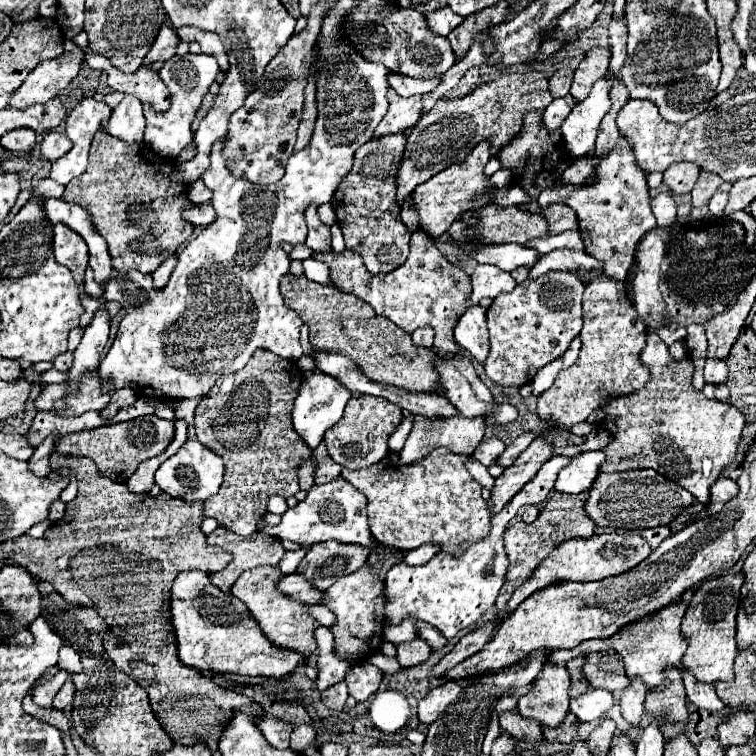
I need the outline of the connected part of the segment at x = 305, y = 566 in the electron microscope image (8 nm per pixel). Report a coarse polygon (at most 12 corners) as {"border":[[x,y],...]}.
{"border":[[337,540],[311,546],[299,572],[319,590],[357,572],[369,548]]}

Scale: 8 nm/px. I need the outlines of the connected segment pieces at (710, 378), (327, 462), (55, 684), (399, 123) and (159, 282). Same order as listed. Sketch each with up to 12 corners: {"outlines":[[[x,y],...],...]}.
{"outlines":[[[707,358],[705,382],[721,384],[727,380],[725,360]],[[323,442],[313,450],[315,482],[325,484],[341,474]],[[65,670],[45,684],[35,684],[31,692],[37,706],[51,706],[69,674]],[[389,88],[389,112],[375,136],[395,134],[421,118],[421,98]],[[177,256],[167,258],[165,264],[153,272],[153,288],[167,286],[175,268]]]}

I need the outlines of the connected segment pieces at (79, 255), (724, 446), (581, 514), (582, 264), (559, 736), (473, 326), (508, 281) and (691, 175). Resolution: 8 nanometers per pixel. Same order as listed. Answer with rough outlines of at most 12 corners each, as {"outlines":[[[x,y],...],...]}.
{"outlines":[[[57,224],[53,252],[77,282],[83,282],[85,240]],[[647,334],[647,386],[607,398],[599,472],[653,468],[709,504],[745,418]],[[553,492],[533,524],[505,532],[509,574],[495,608],[549,552],[569,538],[591,538],[587,492]],[[569,248],[553,250],[539,258],[529,278],[539,278],[551,270],[603,272],[603,264]],[[573,712],[557,728],[543,728],[549,742],[571,742],[579,720]],[[471,306],[455,340],[479,364],[489,356],[485,308]],[[481,264],[471,274],[471,302],[497,298],[517,286],[497,266]],[[675,162],[663,172],[673,194],[691,192],[699,168]]]}

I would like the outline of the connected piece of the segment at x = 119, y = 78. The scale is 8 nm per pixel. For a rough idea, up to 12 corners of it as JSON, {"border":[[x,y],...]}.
{"border":[[85,54],[91,69],[109,74],[115,92],[169,108],[169,90],[151,66],[123,74],[110,60]]}

